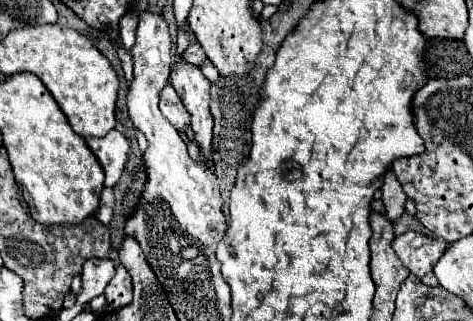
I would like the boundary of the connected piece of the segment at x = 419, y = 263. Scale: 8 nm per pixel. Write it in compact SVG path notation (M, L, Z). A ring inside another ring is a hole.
M405 232L393 240L393 250L403 262L403 266L415 274L425 286L437 286L433 266L445 254L449 242L439 238L429 238L419 232Z

